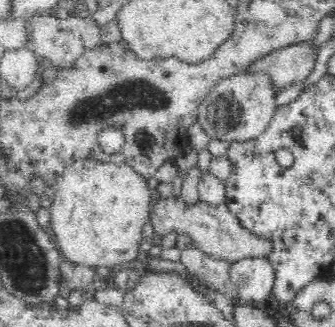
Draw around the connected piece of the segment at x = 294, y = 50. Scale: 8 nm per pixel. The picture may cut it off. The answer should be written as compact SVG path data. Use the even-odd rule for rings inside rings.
M313 35L307 41L297 41L287 47L273 50L265 57L253 62L249 68L268 70L279 91L295 81L303 81L311 75L315 67L318 53L313 41L315 36Z

